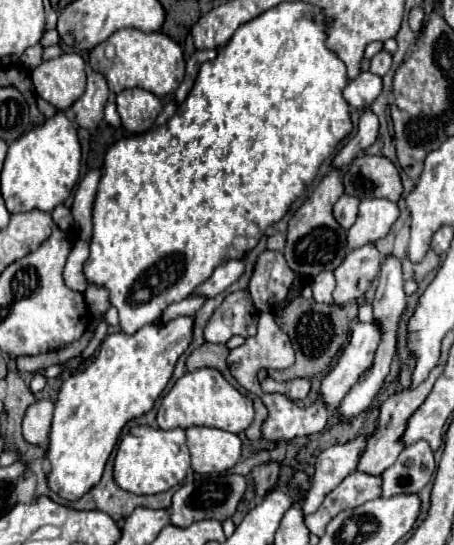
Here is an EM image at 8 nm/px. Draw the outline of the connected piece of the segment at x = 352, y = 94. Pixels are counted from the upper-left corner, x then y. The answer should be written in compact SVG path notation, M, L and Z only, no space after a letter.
M364 71L348 83L348 87L344 89L344 99L348 101L348 105L362 109L362 107L368 107L380 95L382 87L383 81L380 75Z

